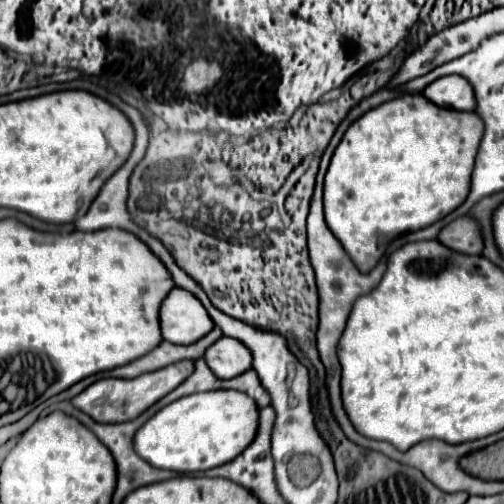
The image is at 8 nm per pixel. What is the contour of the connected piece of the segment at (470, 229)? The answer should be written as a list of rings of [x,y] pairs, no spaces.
[[[470,215],[458,217],[452,223],[448,223],[440,231],[438,239],[446,247],[450,247],[454,251],[460,251],[460,253],[468,253],[468,255],[480,255],[482,249],[484,249],[480,223]]]

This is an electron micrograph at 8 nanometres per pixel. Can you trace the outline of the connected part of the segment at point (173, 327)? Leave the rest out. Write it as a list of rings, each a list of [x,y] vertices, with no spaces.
[[[172,289],[160,307],[160,325],[166,341],[184,345],[198,341],[212,331],[212,319],[200,303],[186,289]]]

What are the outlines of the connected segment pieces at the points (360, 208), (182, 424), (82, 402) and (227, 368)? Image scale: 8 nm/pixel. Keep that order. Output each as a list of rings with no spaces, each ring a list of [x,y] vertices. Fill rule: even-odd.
[[[422,93],[386,101],[348,127],[324,179],[324,215],[330,231],[340,239],[360,273],[370,273],[376,267],[394,237],[432,225],[466,201],[482,135],[484,121],[478,113],[432,105]]]
[[[236,389],[206,391],[182,397],[158,411],[138,429],[134,449],[142,459],[158,469],[178,473],[206,471],[240,455],[252,443],[252,437],[256,437],[256,425],[258,405],[250,395]]]
[[[178,361],[164,369],[158,369],[156,373],[144,373],[136,379],[100,379],[92,383],[88,389],[84,389],[80,395],[76,395],[72,403],[98,423],[124,423],[128,419],[136,419],[164,395],[174,391],[192,375],[192,369],[194,361]]]
[[[222,337],[204,355],[206,363],[220,379],[232,379],[252,369],[252,353],[248,347],[232,337]]]

